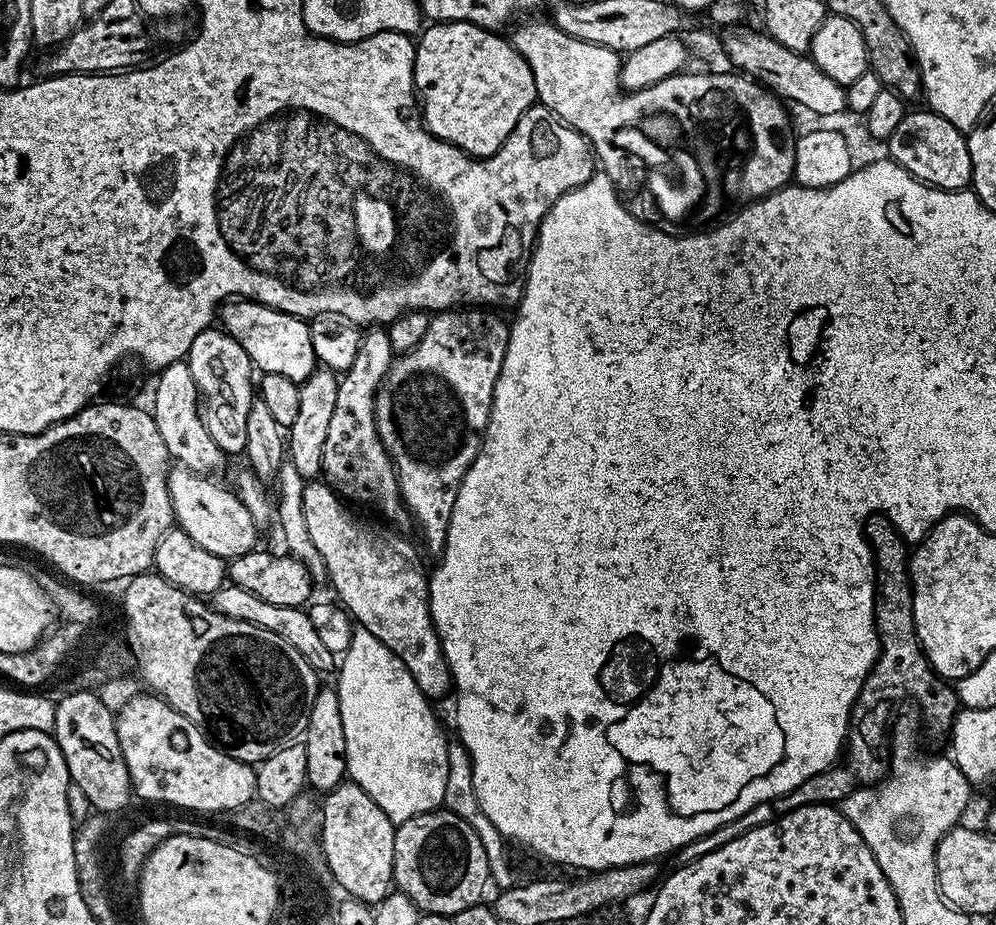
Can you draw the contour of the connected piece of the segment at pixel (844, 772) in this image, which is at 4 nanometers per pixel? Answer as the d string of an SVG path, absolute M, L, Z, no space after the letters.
M873 514L868 517L867 520L864 521L864 534L868 541L868 547L872 549L874 553L874 579L876 581L876 637L880 639L880 651L876 657L876 665L873 666L871 672L869 672L868 677L864 679L864 684L860 687L860 692L856 695L856 700L852 704L852 715L848 717L848 735L846 737L846 756L848 752L848 768L840 768L841 766L833 766L828 769L826 772L820 772L816 776L812 777L811 780L808 780L805 784L800 788L795 788L793 792L787 792L785 796L781 796L779 800L775 801L774 808L777 813L783 814L786 812L792 812L796 808L800 808L804 805L806 801L808 802L832 802L835 801L835 796L837 798L843 798L848 795L849 792L852 791L854 787L854 781L852 781L852 772L857 776L859 783L864 786L871 786L881 780L884 779L886 775L886 748L884 752L883 744L886 744L886 736L884 740L884 723L889 720L893 715L892 712L892 703L895 702L899 696L913 696L916 699L916 704L920 707L919 715L922 717L924 715L924 720L928 723L928 728L932 732L943 732L947 733L952 726L952 720L955 718L956 713L958 711L958 701L956 696L956 689L953 687L951 683L945 682L941 677L937 676L935 672L932 671L928 660L924 657L924 649L920 647L920 639L916 636L916 627L914 626L914 602L912 601L912 586L910 583L910 548L907 548L904 545L904 540L900 537L900 532L895 528L892 524L893 521L889 519L887 515L884 514Z

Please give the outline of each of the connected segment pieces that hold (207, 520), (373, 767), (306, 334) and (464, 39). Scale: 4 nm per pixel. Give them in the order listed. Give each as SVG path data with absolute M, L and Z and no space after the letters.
M173 467L168 474L168 489L172 499L172 515L175 523L202 550L210 550L210 554L223 556L225 561L231 562L236 556L253 551L257 547L256 532L258 525L246 510L244 503L236 497L231 487L223 488L215 484L215 479L207 475L192 472L188 468Z
M357 627L352 633L352 646L345 650L342 659L339 661L338 673L339 672L340 684L338 683L338 691L340 694L340 709L342 710L342 730L346 730L348 776L351 777L358 786L362 786L362 790L366 790L366 794L370 794L374 798L374 802L378 802L378 806L382 806L386 818L390 818L395 825L406 822L410 818L414 818L423 812L437 811L437 809L443 805L440 803L443 802L444 791L448 788L448 764L444 760L432 760L433 705L430 703L428 697L422 694L422 690L418 690L418 686L414 682L410 670L406 670L404 663L402 663L389 648L382 646L382 642L376 640L374 634L370 634L370 630Z
M233 298L219 309L218 320L223 331L232 336L234 342L242 346L242 350L246 350L253 365L261 373L282 374L301 385L318 367L308 324L299 316L259 304L257 300Z
M471 22L433 23L425 27L415 41L414 78L425 128L439 140L450 142L477 158L493 156L506 142L514 126L518 126L518 118L537 103L534 74L526 58L518 54L511 39L504 37L503 40L500 35L499 31L479 28Z

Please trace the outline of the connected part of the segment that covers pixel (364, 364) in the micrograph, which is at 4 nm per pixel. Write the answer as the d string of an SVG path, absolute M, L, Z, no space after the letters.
M372 326L360 337L357 357L354 364L339 377L338 399L334 402L334 415L330 417L330 427L326 434L326 450L322 450L322 476L328 487L336 491L336 495L345 501L357 500L360 504L369 504L377 508L393 525L409 523L408 509L400 496L400 483L396 480L396 467L382 446L382 438L378 438L376 429L376 392L380 383L388 375L388 367L394 362L394 353L390 346L387 331L380 326Z

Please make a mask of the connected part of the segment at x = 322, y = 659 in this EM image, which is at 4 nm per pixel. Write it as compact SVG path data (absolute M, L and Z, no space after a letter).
M231 582L225 583L224 587L212 595L210 604L218 614L226 614L226 618L238 618L242 622L262 626L262 630L274 630L274 634L286 638L286 642L290 642L290 646L294 646L294 650L298 650L298 654L302 654L302 658L306 658L306 662L310 662L317 673L325 674L324 672L331 668L333 671L337 667L338 658L330 650L326 650L322 637L314 631L314 625L304 608L274 606L274 602L262 602L258 594L250 594L250 590L242 590L242 586Z

